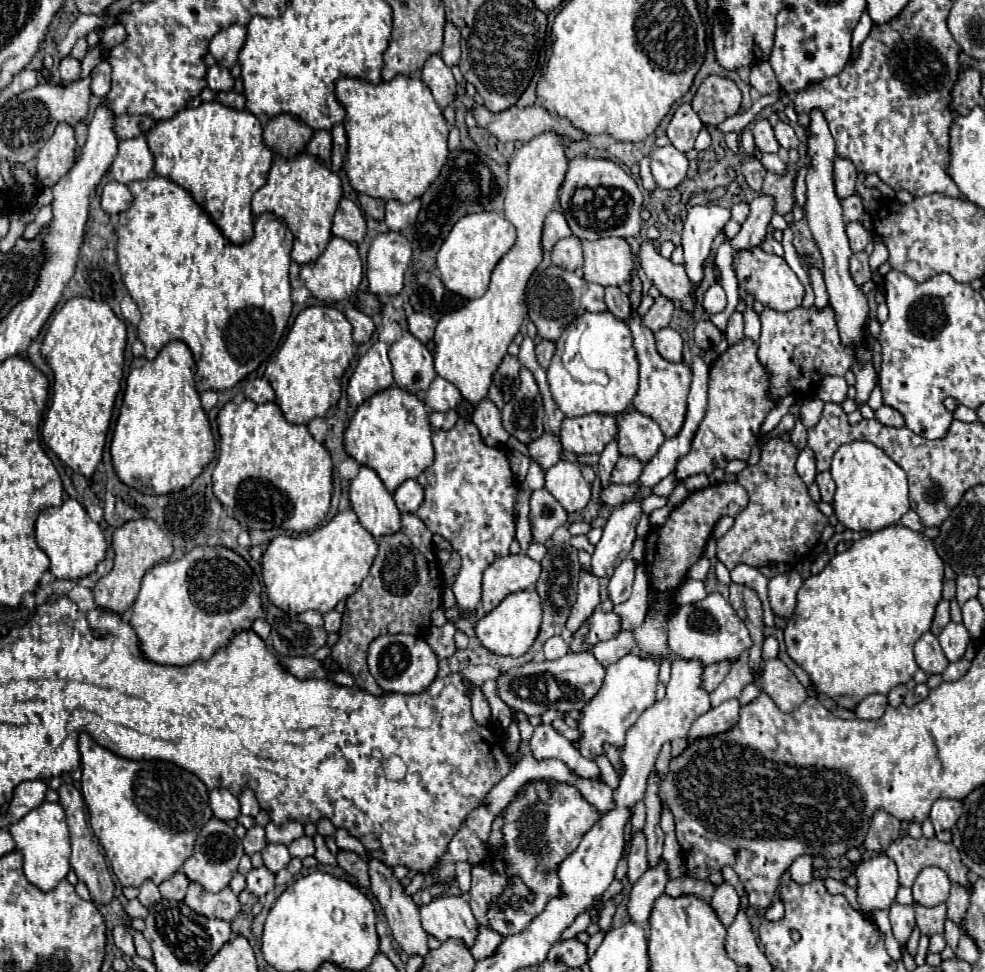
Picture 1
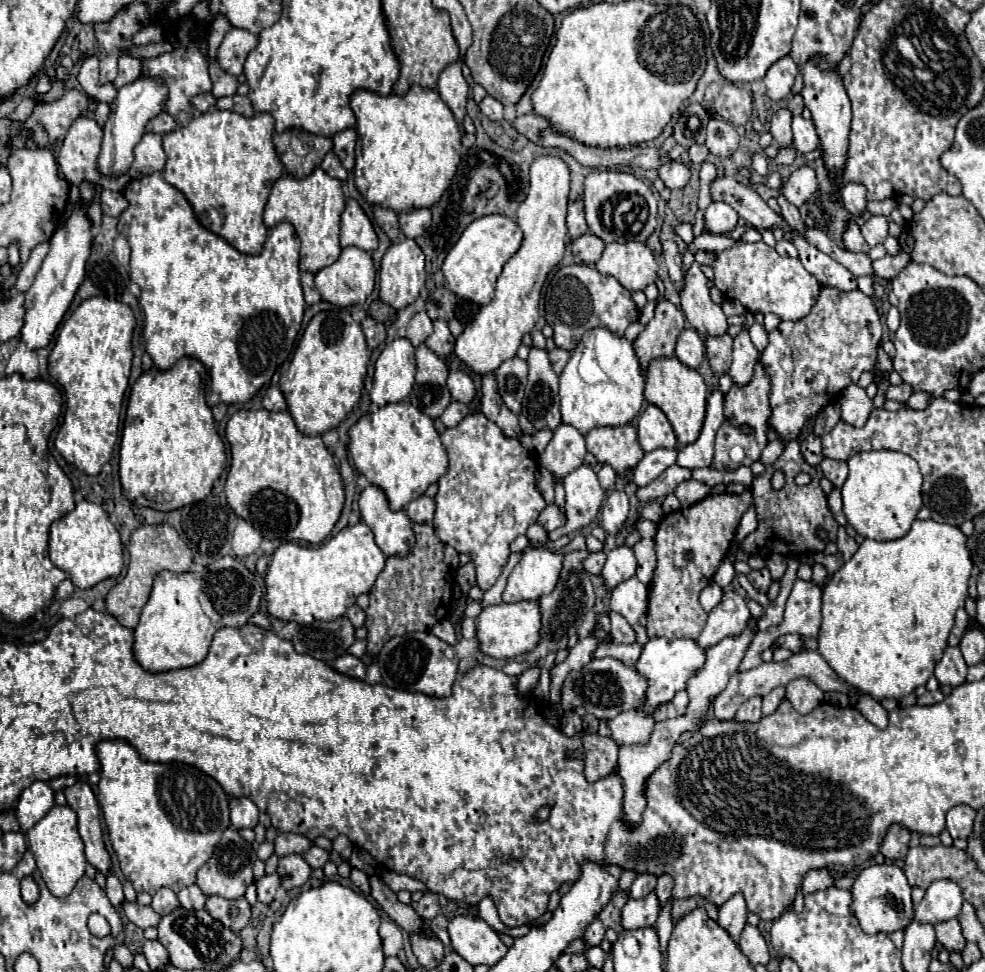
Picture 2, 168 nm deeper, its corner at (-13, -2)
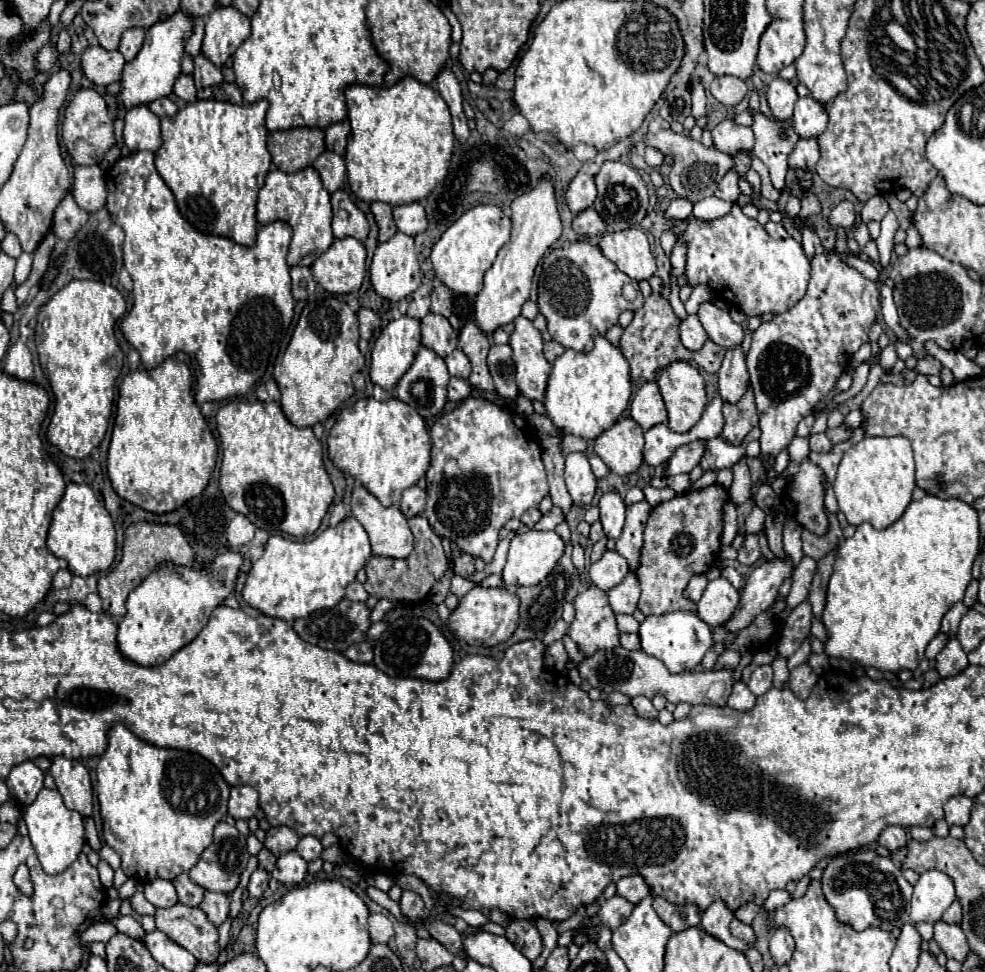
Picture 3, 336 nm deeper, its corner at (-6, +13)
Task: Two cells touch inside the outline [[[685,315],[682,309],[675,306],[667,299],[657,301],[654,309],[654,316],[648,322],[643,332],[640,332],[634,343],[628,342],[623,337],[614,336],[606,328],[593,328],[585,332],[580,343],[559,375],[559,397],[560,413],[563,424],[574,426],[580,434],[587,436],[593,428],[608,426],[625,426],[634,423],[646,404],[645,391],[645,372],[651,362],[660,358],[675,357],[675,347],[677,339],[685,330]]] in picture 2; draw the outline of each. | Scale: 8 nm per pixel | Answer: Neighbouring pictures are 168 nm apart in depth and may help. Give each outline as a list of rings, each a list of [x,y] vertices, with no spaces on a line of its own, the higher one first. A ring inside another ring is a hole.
[[[667,299],[657,301],[654,316],[633,343],[642,373],[654,360],[675,357],[676,342],[685,330],[684,324],[681,308]]]
[[[606,328],[585,332],[559,375],[560,413],[563,424],[574,426],[587,436],[593,428],[634,423],[646,404],[645,373],[633,343],[614,336]]]

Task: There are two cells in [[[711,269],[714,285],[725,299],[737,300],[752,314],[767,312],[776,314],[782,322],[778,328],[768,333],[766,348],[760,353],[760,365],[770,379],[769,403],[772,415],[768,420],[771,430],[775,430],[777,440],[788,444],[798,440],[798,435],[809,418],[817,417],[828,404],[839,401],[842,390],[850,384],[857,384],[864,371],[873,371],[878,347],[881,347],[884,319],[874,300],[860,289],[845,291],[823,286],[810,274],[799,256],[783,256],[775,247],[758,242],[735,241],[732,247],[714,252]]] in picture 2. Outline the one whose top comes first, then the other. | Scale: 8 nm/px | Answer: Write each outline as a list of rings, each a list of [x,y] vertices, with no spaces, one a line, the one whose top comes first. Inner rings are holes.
[[[735,241],[732,247],[714,252],[711,269],[714,285],[725,299],[737,300],[752,314],[776,314],[781,321],[797,321],[810,313],[820,293],[821,284],[810,274],[799,256],[783,256],[775,247],[758,242]]]
[[[823,286],[820,289],[820,293],[818,295],[818,299],[816,299],[816,303],[810,309],[810,313],[804,318],[797,321],[782,321],[780,322],[778,328],[768,333],[768,342],[766,348],[764,348],[763,352],[760,353],[760,365],[764,368],[764,372],[770,379],[770,395],[769,395],[769,403],[770,408],[772,410],[772,415],[768,420],[768,425],[771,430],[775,430],[777,434],[777,440],[784,443],[784,445],[788,444],[792,441],[798,440],[798,435],[802,428],[804,428],[804,424],[808,422],[809,418],[817,417],[820,410],[828,404],[834,404],[839,401],[839,397],[841,395],[842,390],[850,384],[857,384],[858,379],[860,379],[860,375],[864,371],[873,371],[876,360],[877,360],[877,351],[878,347],[881,347],[882,340],[882,328],[884,319],[881,317],[882,314],[879,313],[878,307],[876,306],[874,300],[861,292],[860,289],[855,288],[855,290],[845,291],[839,290],[838,288],[833,288],[830,286]]]

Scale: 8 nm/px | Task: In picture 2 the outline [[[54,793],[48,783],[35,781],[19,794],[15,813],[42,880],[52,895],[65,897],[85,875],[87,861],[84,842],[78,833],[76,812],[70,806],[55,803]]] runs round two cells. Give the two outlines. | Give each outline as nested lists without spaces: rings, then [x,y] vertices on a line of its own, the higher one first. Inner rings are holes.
[[[35,781],[19,794],[15,813],[23,833],[42,820],[55,805],[54,793],[48,783]]]
[[[55,803],[46,816],[26,833],[27,847],[33,852],[42,880],[50,893],[56,897],[71,894],[86,869],[85,846],[78,833],[77,815],[70,806]]]

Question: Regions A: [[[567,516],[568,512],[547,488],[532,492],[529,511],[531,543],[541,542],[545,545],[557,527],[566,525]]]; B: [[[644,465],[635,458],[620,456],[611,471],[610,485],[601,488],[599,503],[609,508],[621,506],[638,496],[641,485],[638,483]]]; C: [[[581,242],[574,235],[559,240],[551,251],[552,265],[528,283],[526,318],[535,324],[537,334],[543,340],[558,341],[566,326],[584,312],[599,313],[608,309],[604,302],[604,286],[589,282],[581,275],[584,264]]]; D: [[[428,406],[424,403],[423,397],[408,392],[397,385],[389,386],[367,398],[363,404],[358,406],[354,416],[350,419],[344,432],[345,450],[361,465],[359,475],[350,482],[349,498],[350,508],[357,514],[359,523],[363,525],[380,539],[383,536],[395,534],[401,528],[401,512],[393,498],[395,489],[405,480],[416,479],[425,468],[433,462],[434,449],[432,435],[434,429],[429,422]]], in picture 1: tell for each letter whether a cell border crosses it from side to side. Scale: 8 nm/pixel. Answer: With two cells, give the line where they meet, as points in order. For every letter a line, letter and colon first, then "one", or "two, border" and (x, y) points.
A: one
B: two, border (637, 483), (623, 484), (610, 484)
C: two, border (552, 265), (566, 269), (580, 272)
D: two, border (361, 465), (368, 465), (391, 493)

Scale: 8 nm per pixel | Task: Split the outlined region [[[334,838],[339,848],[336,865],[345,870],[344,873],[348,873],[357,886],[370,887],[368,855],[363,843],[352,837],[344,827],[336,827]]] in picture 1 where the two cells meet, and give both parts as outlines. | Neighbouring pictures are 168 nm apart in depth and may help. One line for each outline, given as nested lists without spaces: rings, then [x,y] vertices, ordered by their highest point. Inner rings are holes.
[[[336,827],[334,838],[340,850],[352,850],[359,854],[363,860],[367,859],[368,855],[363,843],[357,838],[352,837],[352,834],[348,833],[344,827]]]
[[[339,849],[336,855],[336,865],[345,870],[344,873],[348,873],[357,886],[370,887],[367,861],[356,852]]]

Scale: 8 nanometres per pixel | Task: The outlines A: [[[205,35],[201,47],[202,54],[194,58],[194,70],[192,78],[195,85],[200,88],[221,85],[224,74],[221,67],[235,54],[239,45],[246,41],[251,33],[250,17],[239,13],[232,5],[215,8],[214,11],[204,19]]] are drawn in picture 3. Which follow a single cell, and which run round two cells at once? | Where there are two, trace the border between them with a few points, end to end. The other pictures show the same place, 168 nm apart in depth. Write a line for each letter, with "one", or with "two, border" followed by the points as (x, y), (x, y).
A: two, border (201, 54), (204, 54), (220, 68)

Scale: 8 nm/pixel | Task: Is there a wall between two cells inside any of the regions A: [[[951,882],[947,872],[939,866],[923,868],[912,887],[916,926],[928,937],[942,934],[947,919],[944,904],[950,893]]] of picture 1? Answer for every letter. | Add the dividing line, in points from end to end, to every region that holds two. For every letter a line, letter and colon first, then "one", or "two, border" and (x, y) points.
A: two, border (914, 903), (917, 902), (927, 906), (940, 902), (943, 903)

